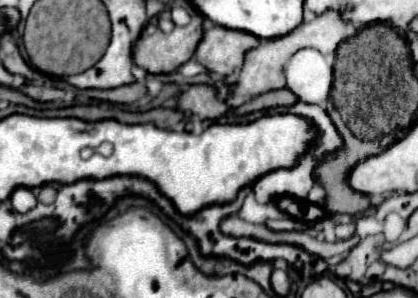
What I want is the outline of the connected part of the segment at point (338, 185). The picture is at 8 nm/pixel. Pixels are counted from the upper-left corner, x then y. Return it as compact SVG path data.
M331 101L327 103L327 113L329 113L329 117L331 117L333 125L337 127L339 135L343 137L343 147L341 147L341 149L337 149L335 153L325 155L325 157L319 161L319 165L315 167L313 177L315 177L315 181L325 189L325 193L327 193L327 195L325 195L325 211L329 211L329 213L357 215L357 213L367 211L369 201L367 201L367 197L365 197L365 195L361 195L361 193L353 191L353 189L347 185L347 173L351 171L351 167L355 167L355 165L357 165L359 161L363 161L365 157L371 157L371 155L381 153L381 145L379 145L379 141L361 141L361 139L357 139L357 137L347 129L347 125L341 121L341 117L339 117L339 113L337 113L337 109L333 107L333 103L331 103Z

